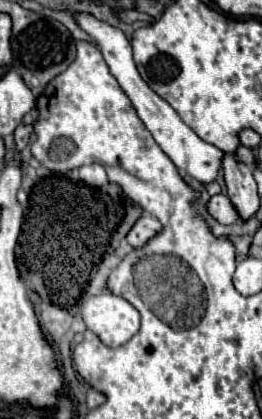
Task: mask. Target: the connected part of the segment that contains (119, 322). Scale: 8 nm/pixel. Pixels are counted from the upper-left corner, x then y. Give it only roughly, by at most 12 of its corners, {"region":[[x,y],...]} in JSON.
{"region":[[112,292],[88,296],[86,328],[110,348],[140,328],[140,312]]}

